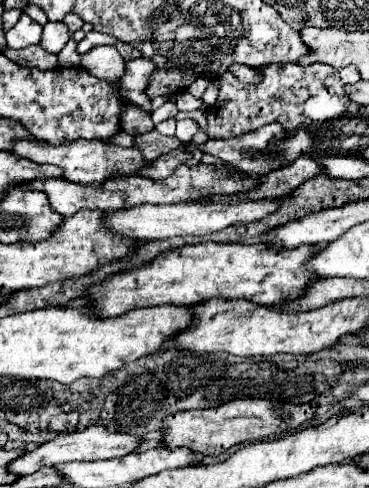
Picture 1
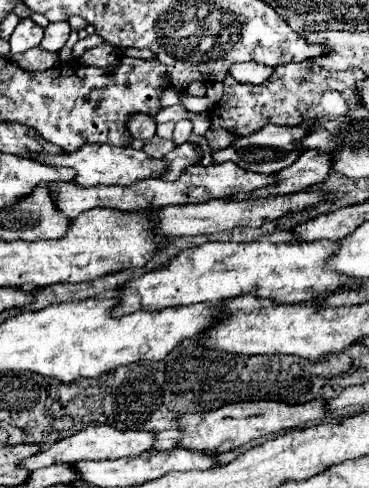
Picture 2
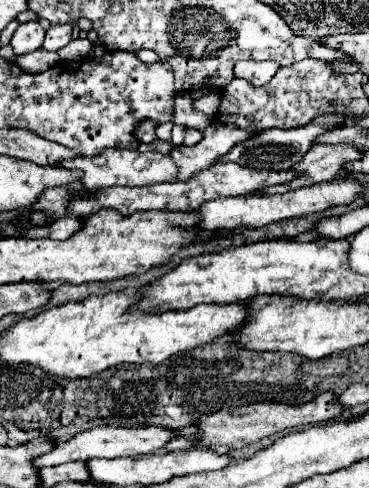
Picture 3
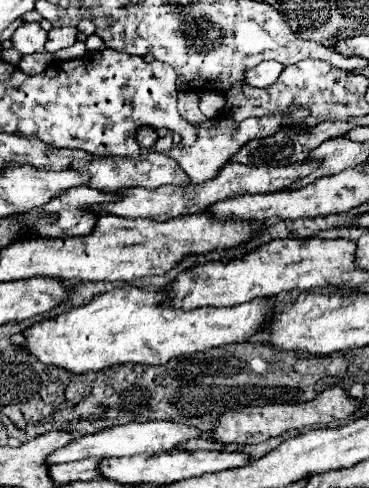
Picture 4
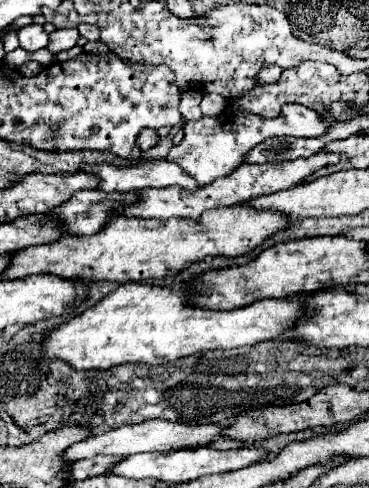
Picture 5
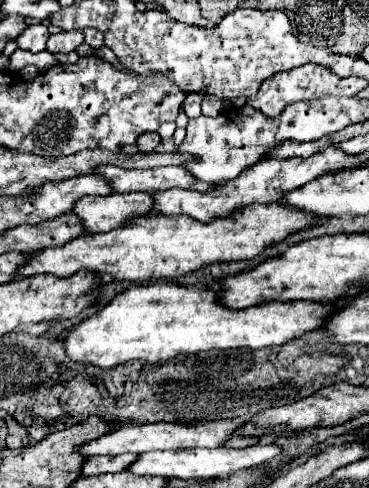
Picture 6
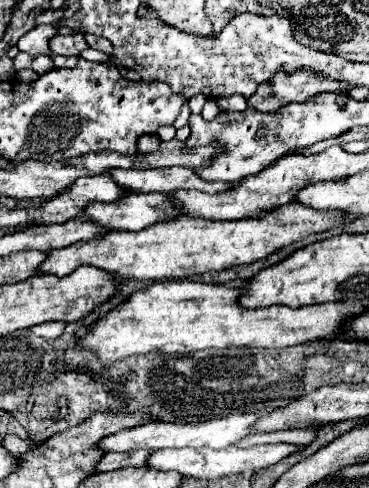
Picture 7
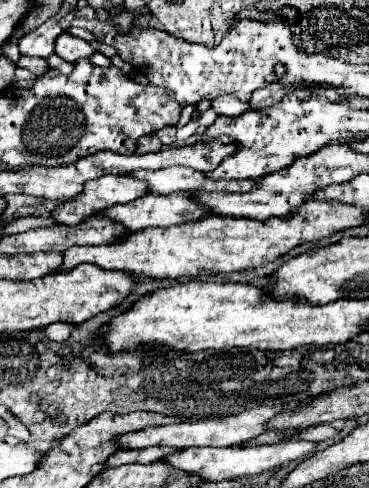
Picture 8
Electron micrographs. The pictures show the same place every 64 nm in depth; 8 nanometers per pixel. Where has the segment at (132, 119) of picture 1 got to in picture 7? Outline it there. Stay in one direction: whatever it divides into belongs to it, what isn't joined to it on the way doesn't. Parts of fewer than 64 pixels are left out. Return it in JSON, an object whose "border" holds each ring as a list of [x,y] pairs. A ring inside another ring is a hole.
{"border":[[[144,134],[140,140],[138,140],[138,152],[142,154],[148,154],[148,152],[156,152],[160,146],[160,138],[156,134]]]}

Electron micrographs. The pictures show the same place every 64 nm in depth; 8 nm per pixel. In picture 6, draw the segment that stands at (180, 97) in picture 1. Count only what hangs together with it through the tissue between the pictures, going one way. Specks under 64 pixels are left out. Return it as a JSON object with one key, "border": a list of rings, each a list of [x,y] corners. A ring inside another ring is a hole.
{"border":[[[204,96],[204,102],[202,102],[202,114],[204,116],[218,116],[220,112],[224,110],[224,104],[218,96]]]}

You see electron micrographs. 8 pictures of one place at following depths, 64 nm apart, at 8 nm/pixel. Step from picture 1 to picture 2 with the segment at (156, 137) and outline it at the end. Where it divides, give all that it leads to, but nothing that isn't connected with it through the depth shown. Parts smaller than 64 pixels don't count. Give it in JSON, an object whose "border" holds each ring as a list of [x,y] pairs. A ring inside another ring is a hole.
{"border":[[[154,136],[152,140],[146,142],[144,152],[148,152],[148,156],[158,156],[158,158],[162,158],[162,156],[166,156],[174,146],[176,146],[176,144],[174,144],[172,140],[164,140],[164,138]]]}

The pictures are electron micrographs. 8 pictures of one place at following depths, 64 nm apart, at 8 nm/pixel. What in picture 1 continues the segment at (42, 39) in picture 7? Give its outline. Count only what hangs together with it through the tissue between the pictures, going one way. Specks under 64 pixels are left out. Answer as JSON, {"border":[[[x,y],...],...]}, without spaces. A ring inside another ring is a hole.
{"border":[[[22,14],[20,20],[16,22],[16,26],[6,32],[6,40],[8,40],[8,48],[12,48],[12,50],[20,50],[20,48],[38,44],[40,42],[40,24],[36,24],[28,14]]]}

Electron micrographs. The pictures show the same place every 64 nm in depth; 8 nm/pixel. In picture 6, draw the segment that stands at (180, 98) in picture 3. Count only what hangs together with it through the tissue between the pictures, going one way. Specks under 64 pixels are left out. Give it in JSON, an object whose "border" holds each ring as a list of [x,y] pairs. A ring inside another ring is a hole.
{"border":[[[188,94],[184,104],[182,104],[182,108],[188,114],[188,118],[196,118],[196,116],[202,114],[200,104],[202,104],[202,94]]]}

